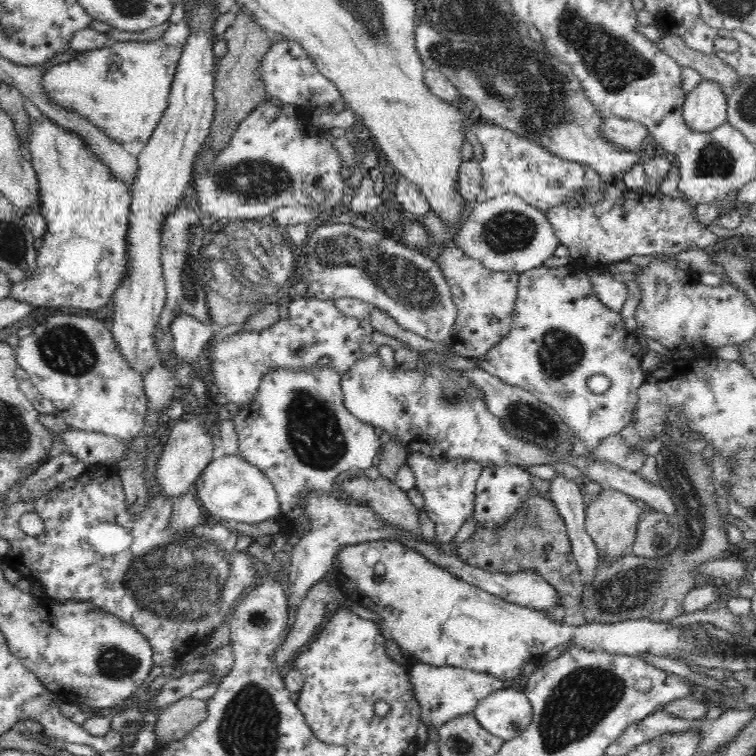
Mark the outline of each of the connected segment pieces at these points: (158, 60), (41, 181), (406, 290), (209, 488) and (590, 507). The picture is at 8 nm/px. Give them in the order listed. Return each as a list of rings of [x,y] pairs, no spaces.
[[[181,20],[168,27],[165,34],[154,42],[116,42],[110,47],[81,52],[75,57],[58,58],[41,76],[47,97],[62,108],[67,108],[96,125],[114,140],[124,143],[147,143],[168,106],[178,59],[190,36],[189,22]]]
[[[42,114],[42,118],[32,122],[29,138],[30,144],[27,156],[38,178],[39,212],[45,216],[47,231],[42,238],[42,246],[37,250],[36,270],[32,272],[32,276],[28,276],[28,280],[12,282],[11,296],[16,300],[28,302],[36,307],[60,308],[69,306],[70,308],[82,310],[100,310],[100,308],[104,308],[112,300],[116,288],[124,282],[124,276],[128,276],[128,228],[130,228],[131,200],[133,198],[131,189],[111,172],[108,165],[103,164],[103,160],[100,160],[100,157],[95,152],[92,152],[92,149],[84,142],[83,138],[80,138],[75,132],[56,124],[44,114]]]
[[[326,219],[322,224],[313,231],[313,233],[306,238],[306,245],[303,251],[308,257],[308,268],[310,274],[306,277],[307,296],[316,297],[320,300],[332,299],[338,300],[338,298],[350,297],[353,299],[363,300],[373,307],[383,310],[386,314],[390,315],[402,328],[408,329],[409,331],[415,332],[417,335],[423,336],[425,339],[436,341],[442,341],[451,343],[452,339],[452,328],[455,320],[457,319],[457,308],[452,293],[450,292],[450,285],[440,270],[440,267],[436,265],[436,260],[429,258],[422,254],[418,249],[408,248],[400,239],[398,235],[392,236],[390,234],[383,235],[370,230],[368,228],[358,228],[354,224],[341,222],[335,219]]]
[[[236,455],[222,456],[213,459],[203,471],[202,474],[195,480],[195,493],[199,503],[204,509],[206,516],[223,522],[227,525],[234,523],[248,523],[266,525],[269,518],[275,518],[280,514],[280,501],[278,493],[275,491],[272,481],[264,476],[264,473],[256,466],[249,464],[244,458]]]
[[[604,487],[598,498],[586,506],[585,528],[596,543],[599,559],[604,563],[617,561],[624,554],[624,547],[634,544],[637,527],[643,515],[643,510],[636,505],[634,499],[616,489]]]

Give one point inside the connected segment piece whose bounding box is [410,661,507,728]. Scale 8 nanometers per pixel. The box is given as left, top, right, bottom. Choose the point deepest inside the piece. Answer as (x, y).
(443, 693)

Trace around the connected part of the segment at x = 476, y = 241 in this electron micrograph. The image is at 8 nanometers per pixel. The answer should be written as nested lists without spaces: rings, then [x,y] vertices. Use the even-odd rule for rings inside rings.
[[[500,193],[496,198],[490,200],[478,200],[475,204],[468,208],[468,216],[459,226],[459,231],[452,240],[460,250],[463,250],[470,258],[475,258],[482,264],[494,271],[510,271],[523,273],[531,268],[538,268],[545,264],[545,260],[549,259],[560,245],[560,241],[553,231],[552,225],[548,217],[544,215],[544,211],[528,204],[522,200],[520,196],[514,193]]]

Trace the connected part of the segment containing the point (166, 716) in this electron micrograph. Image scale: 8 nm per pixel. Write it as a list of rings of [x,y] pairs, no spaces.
[[[190,696],[169,704],[160,711],[155,724],[157,744],[183,739],[207,716],[205,700],[198,700]]]

